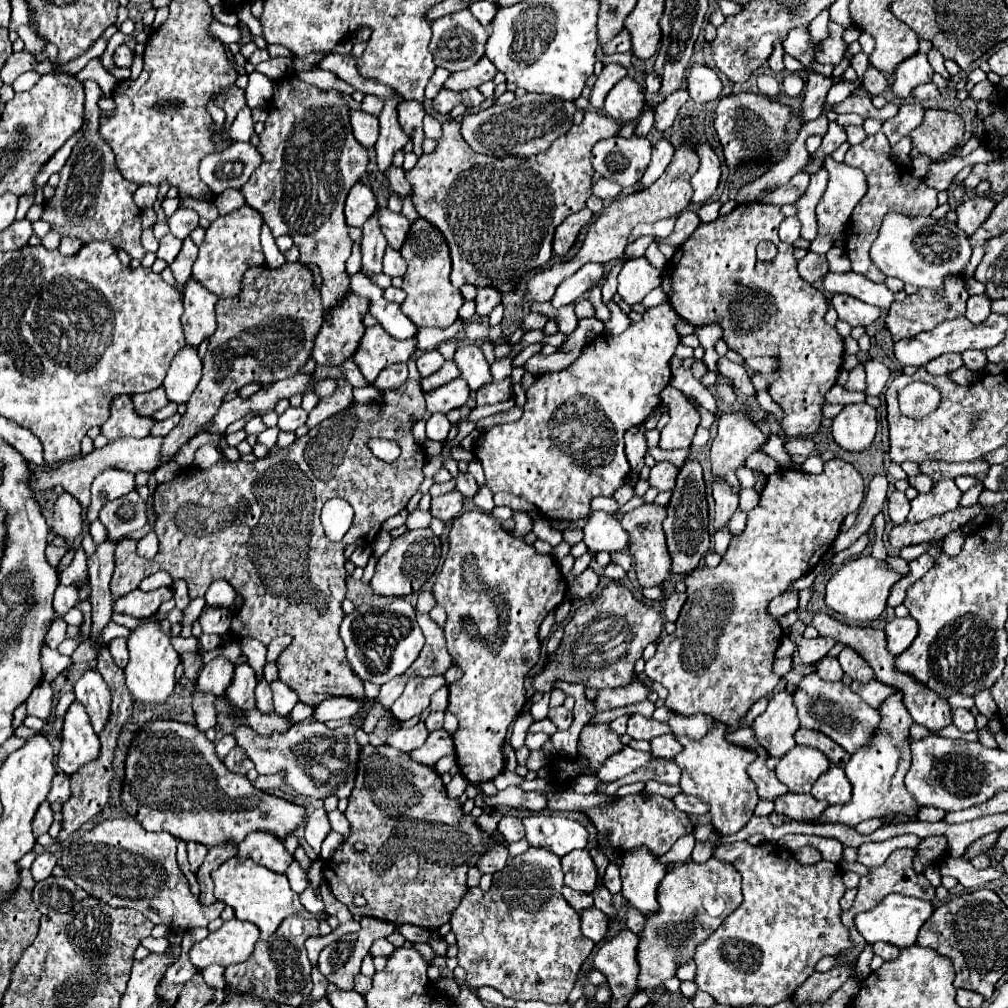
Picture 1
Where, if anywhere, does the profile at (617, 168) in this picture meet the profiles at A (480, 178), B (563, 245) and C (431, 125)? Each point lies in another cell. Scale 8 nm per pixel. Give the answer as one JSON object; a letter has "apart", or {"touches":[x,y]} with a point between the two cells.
{"A":{"touches":[594,145]},"B":"apart","C":"apart"}

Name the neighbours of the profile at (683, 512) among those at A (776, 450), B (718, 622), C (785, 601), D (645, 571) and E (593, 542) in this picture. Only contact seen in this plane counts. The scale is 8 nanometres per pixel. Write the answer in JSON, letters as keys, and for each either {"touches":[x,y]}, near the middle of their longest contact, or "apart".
{"A":"apart","B":{"touches":[696,568]},"C":"apart","D":{"touches":[665,540]},"E":"apart"}

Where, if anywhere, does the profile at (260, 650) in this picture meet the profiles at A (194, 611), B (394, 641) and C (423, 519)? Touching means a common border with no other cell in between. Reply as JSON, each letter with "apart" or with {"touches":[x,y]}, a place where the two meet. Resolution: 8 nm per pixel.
{"A":"apart","B":"apart","C":"apart"}

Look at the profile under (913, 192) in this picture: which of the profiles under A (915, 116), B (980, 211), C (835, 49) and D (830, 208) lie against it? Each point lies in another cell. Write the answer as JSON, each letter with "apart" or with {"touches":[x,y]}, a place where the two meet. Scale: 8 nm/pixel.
{"A":{"touches":[886,137]},"B":"apart","C":"apart","D":{"touches":[864,193]}}

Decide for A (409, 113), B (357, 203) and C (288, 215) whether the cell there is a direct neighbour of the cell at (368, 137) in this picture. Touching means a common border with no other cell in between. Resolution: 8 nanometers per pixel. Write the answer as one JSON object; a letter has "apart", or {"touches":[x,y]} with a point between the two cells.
{"A":"apart","B":"apart","C":{"touches":[353,132]}}

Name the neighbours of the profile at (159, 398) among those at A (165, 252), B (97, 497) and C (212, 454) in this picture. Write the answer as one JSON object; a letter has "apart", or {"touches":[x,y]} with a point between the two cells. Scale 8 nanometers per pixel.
{"A":"apart","B":"apart","C":"apart"}

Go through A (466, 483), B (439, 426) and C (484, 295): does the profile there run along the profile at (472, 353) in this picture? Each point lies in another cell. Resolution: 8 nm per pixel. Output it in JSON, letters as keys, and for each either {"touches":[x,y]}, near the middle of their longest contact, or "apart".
{"A":"apart","B":"apart","C":"apart"}

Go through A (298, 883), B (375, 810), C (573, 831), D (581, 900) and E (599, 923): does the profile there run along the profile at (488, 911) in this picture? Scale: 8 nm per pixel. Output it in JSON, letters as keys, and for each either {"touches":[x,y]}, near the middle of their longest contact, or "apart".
{"A":"apart","B":{"touches":[458,905]},"C":{"touches":[548,850]},"D":{"touches":[567,902]},"E":{"touches":[582,931]}}

